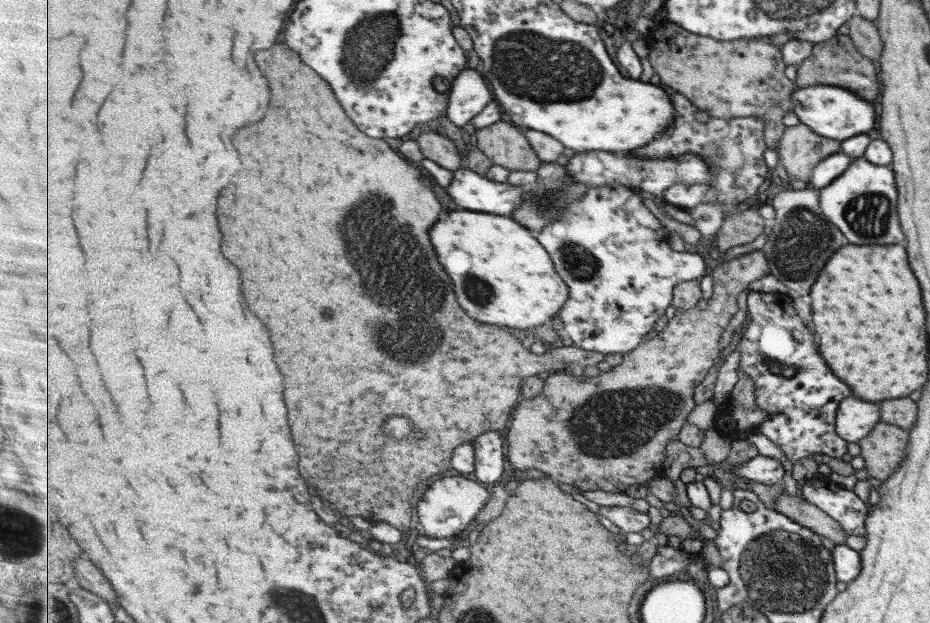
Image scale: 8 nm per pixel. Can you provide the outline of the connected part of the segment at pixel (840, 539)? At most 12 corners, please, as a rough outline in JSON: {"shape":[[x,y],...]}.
{"shape":[[785,491],[776,510],[831,540],[847,544],[841,524],[802,494]]}

